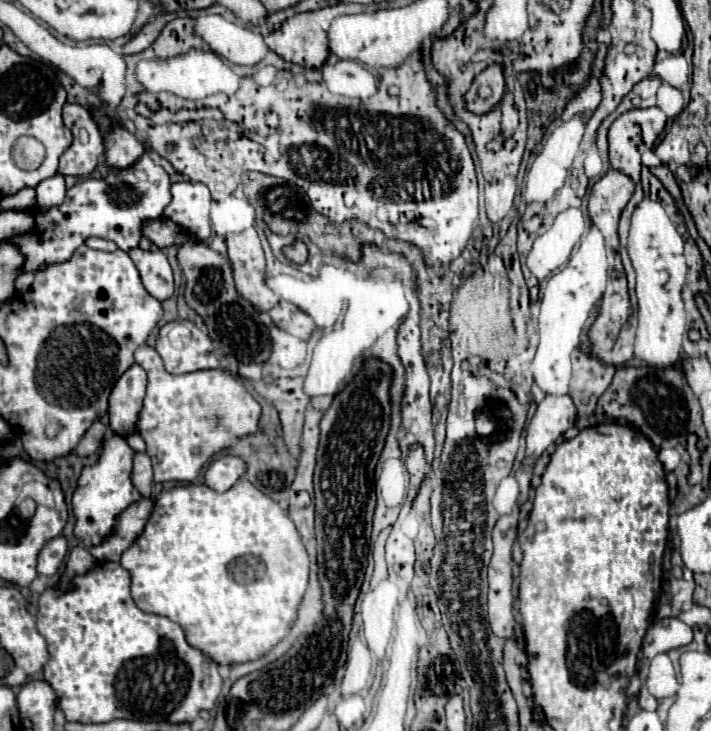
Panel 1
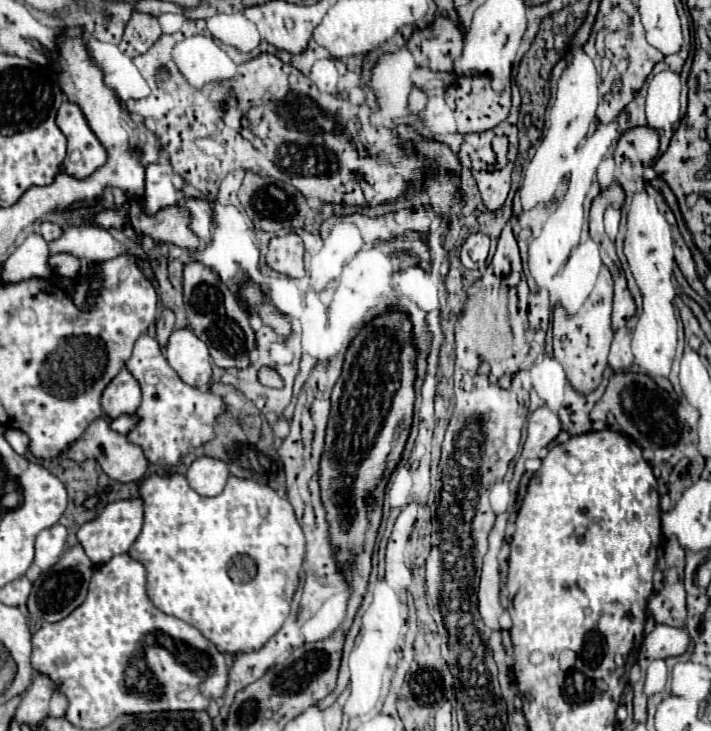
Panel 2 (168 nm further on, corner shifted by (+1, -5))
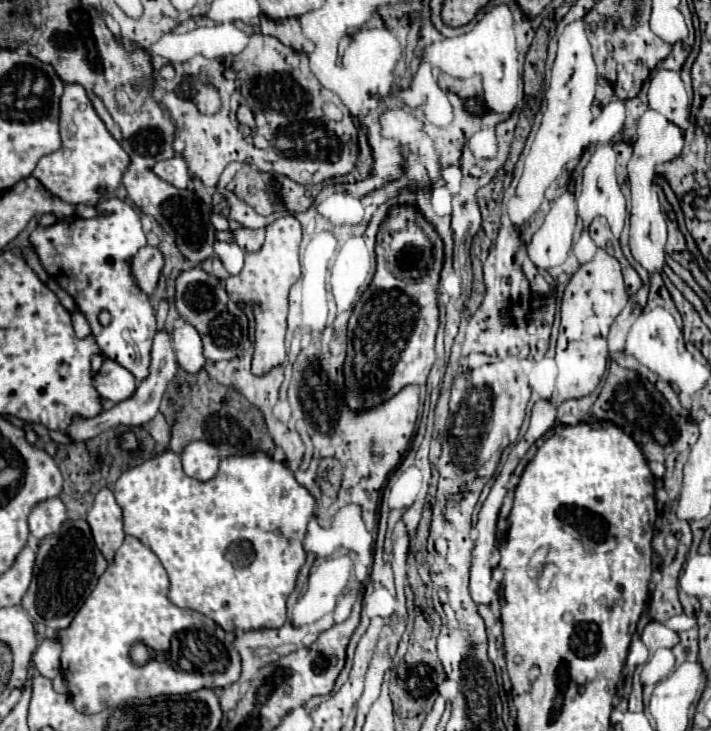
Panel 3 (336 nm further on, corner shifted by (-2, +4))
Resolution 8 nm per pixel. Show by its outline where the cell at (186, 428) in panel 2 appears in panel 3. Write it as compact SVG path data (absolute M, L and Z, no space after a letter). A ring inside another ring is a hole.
M108 198L102 200L98 208L110 210L112 214L92 220L70 216L58 220L50 228L38 226L30 236L30 244L38 256L42 256L42 260L50 260L50 256L54 256L50 262L58 264L56 280L64 290L68 290L68 294L76 300L78 308L88 318L100 350L142 382L150 374L150 348L156 334L156 318L148 296L140 292L132 280L128 260L148 242L138 214L126 202ZM102 308L112 314L108 328L102 328L98 322Z

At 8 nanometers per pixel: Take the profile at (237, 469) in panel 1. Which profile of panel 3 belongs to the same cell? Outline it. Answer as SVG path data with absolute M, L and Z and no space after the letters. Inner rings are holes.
M198 440L198 442L190 442L184 448L182 464L184 464L184 472L190 478L206 482L216 476L220 456L212 444L202 444L202 440Z

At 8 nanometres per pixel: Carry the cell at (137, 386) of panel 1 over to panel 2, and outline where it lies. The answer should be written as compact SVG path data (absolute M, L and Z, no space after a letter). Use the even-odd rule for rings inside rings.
M121 369L117 377L103 389L103 395L101 395L101 407L111 419L125 413L133 415L139 403L141 403L139 383L131 377L127 369Z

